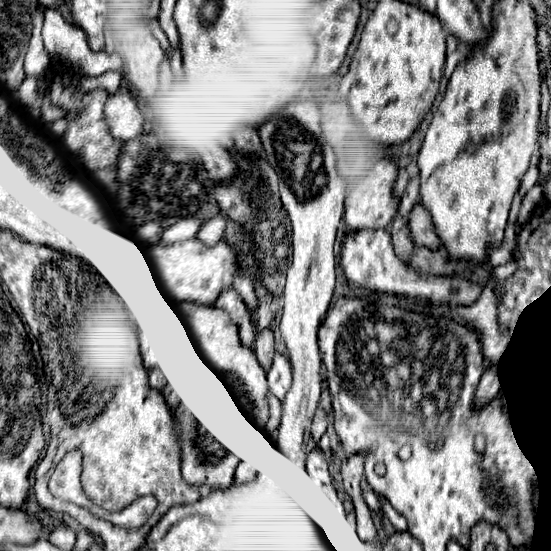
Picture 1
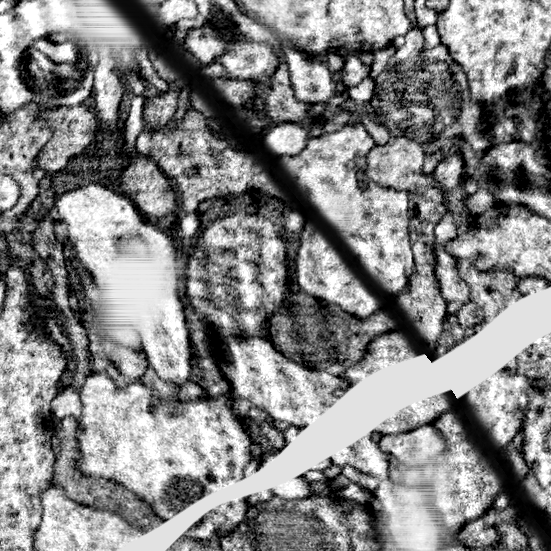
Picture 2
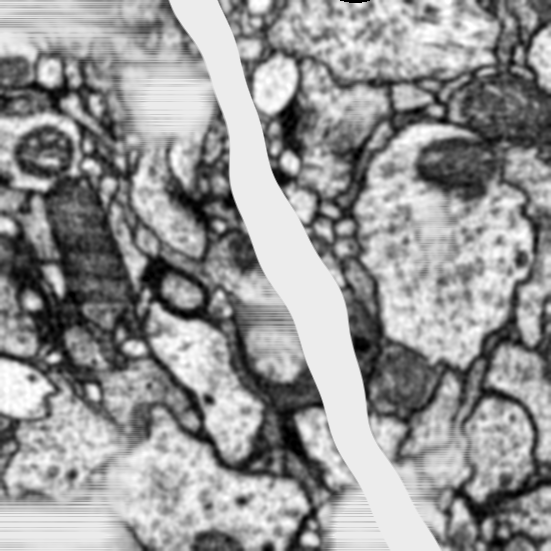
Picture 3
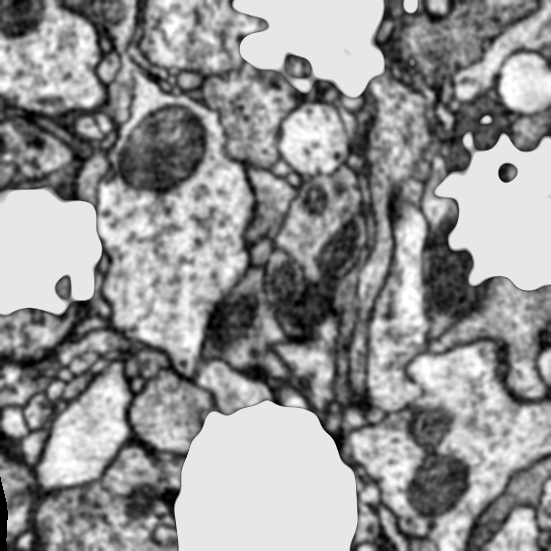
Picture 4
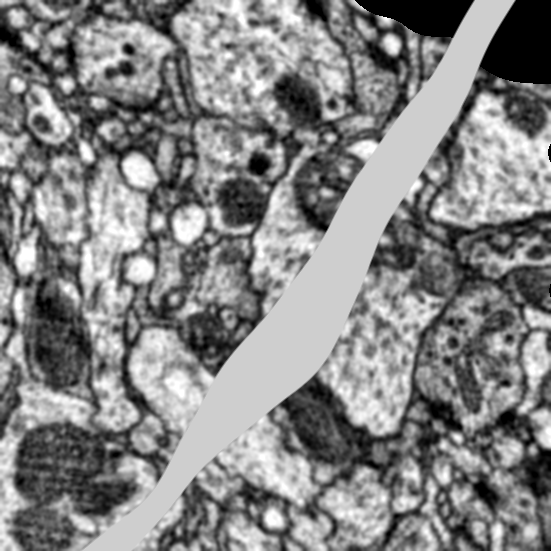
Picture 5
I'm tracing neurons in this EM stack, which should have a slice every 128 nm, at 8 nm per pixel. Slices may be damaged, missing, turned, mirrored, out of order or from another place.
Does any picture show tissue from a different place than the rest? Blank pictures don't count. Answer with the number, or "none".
1

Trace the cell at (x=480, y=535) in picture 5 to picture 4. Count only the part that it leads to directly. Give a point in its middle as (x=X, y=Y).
(x=32, y=444)

